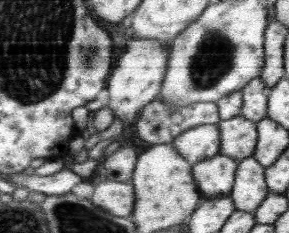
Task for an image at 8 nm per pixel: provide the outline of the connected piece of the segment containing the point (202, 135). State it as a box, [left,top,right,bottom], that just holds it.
[171,124,221,165]

